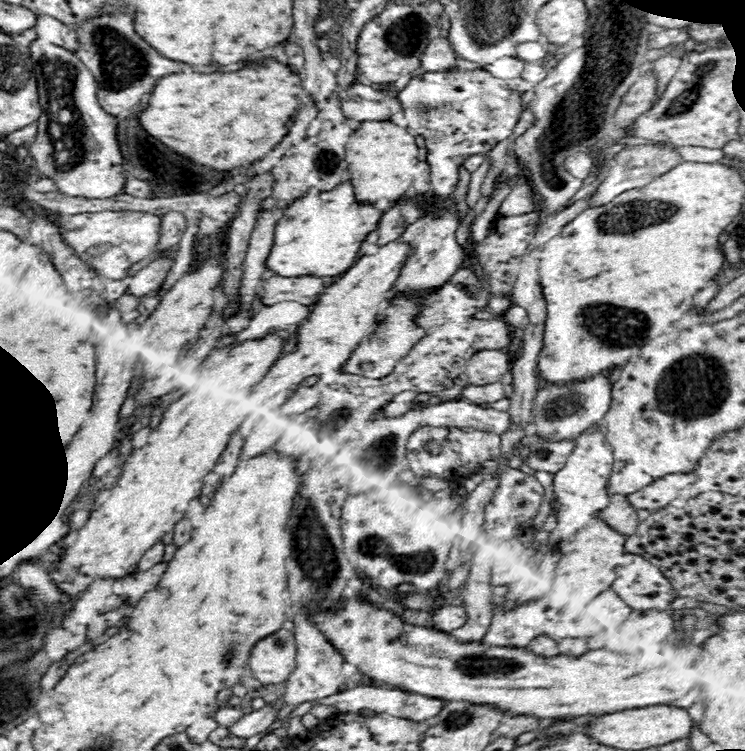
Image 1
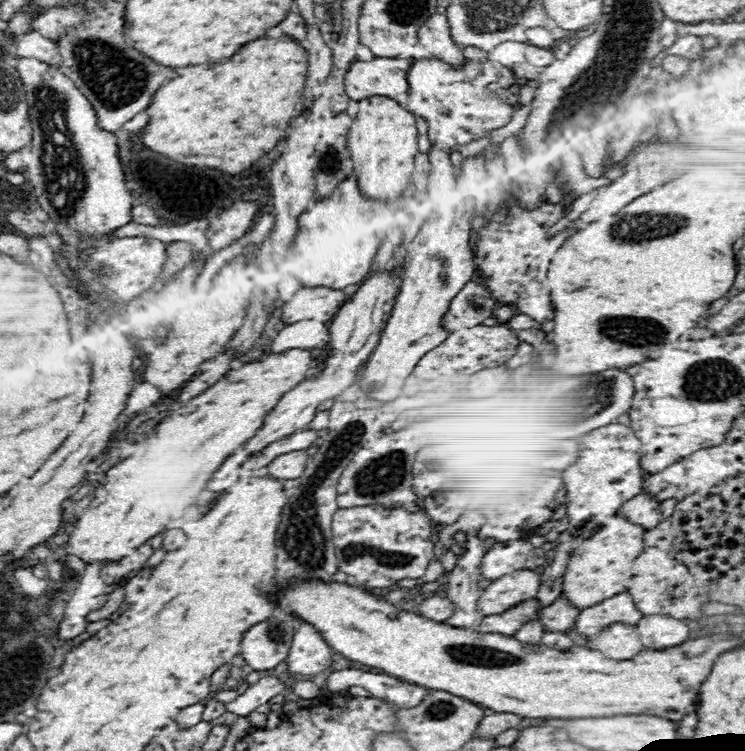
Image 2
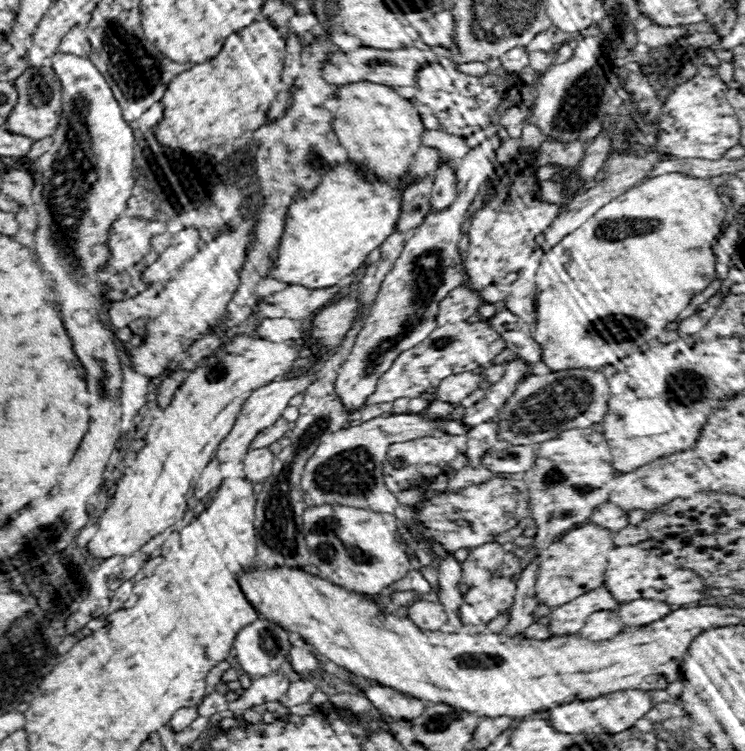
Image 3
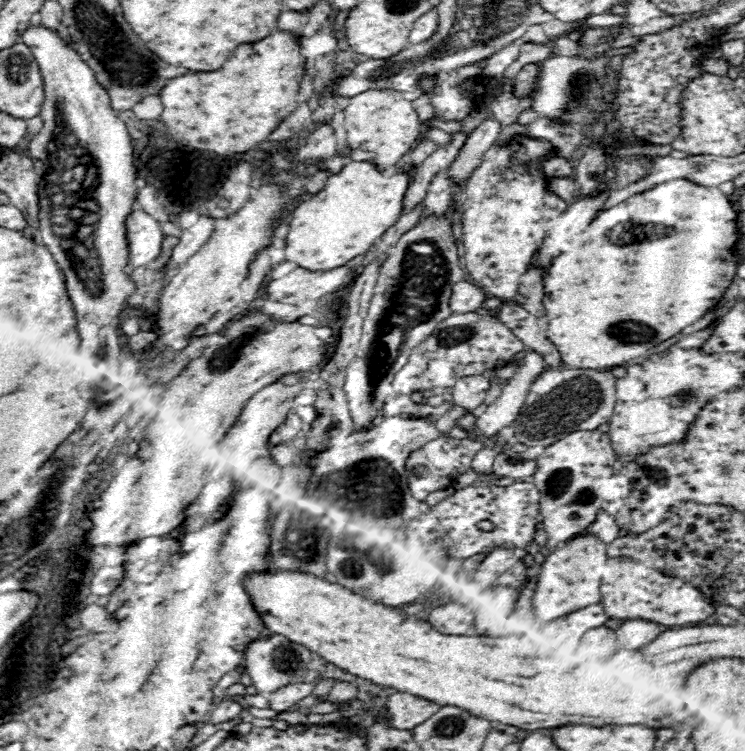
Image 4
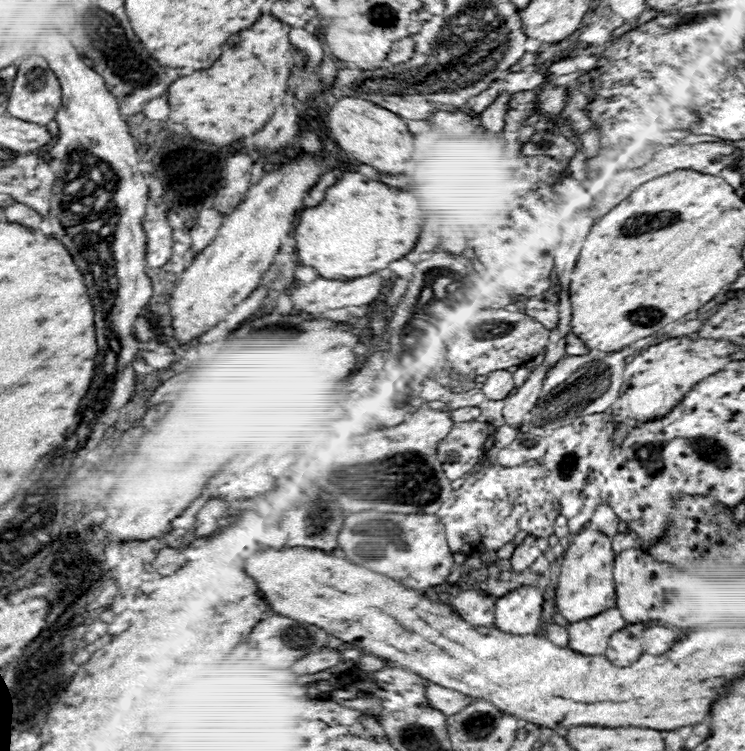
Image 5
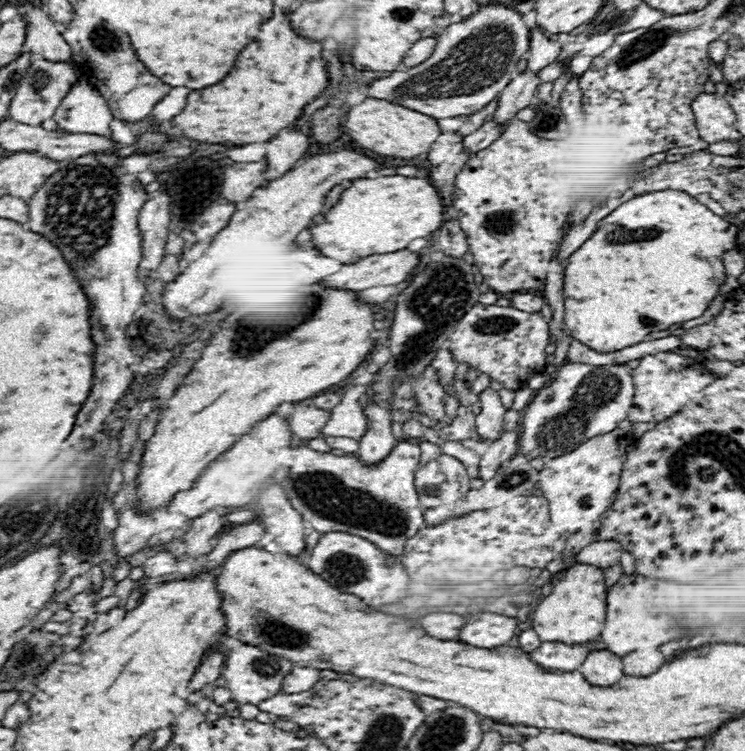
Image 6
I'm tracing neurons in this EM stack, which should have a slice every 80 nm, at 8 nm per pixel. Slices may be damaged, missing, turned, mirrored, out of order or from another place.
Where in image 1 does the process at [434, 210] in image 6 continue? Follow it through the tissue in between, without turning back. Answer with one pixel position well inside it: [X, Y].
[319, 236]

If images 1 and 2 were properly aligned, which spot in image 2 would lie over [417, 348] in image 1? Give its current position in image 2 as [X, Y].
[422, 364]

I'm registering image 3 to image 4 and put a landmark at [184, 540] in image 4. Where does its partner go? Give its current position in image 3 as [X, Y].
[182, 534]

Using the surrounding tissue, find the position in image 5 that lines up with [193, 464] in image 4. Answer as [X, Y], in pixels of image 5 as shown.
[188, 475]

